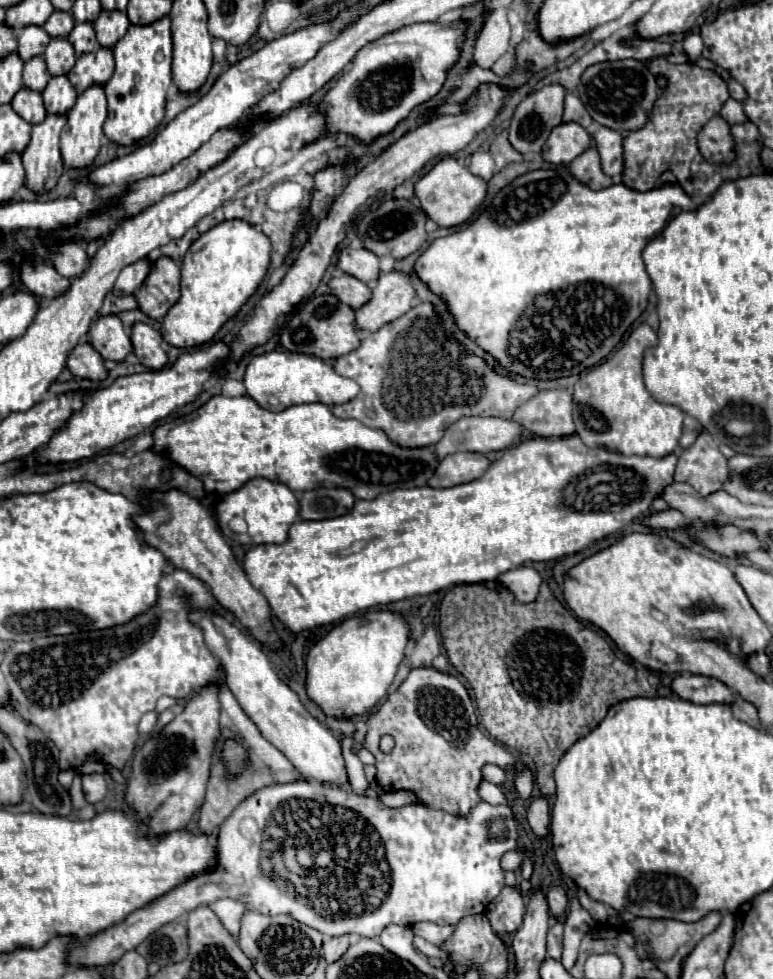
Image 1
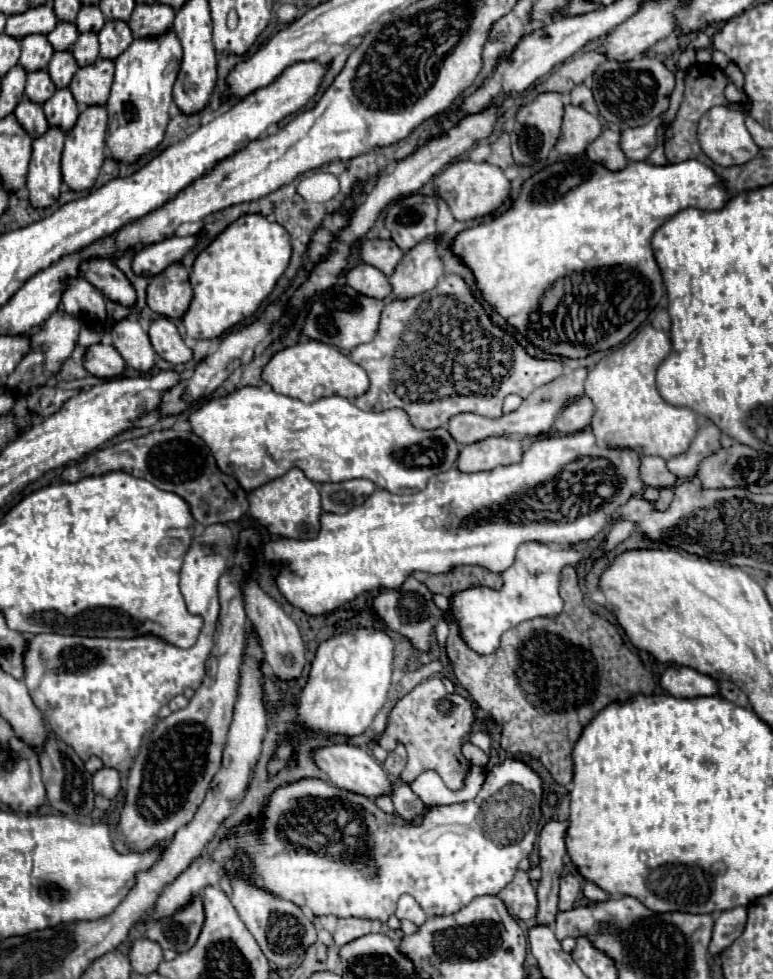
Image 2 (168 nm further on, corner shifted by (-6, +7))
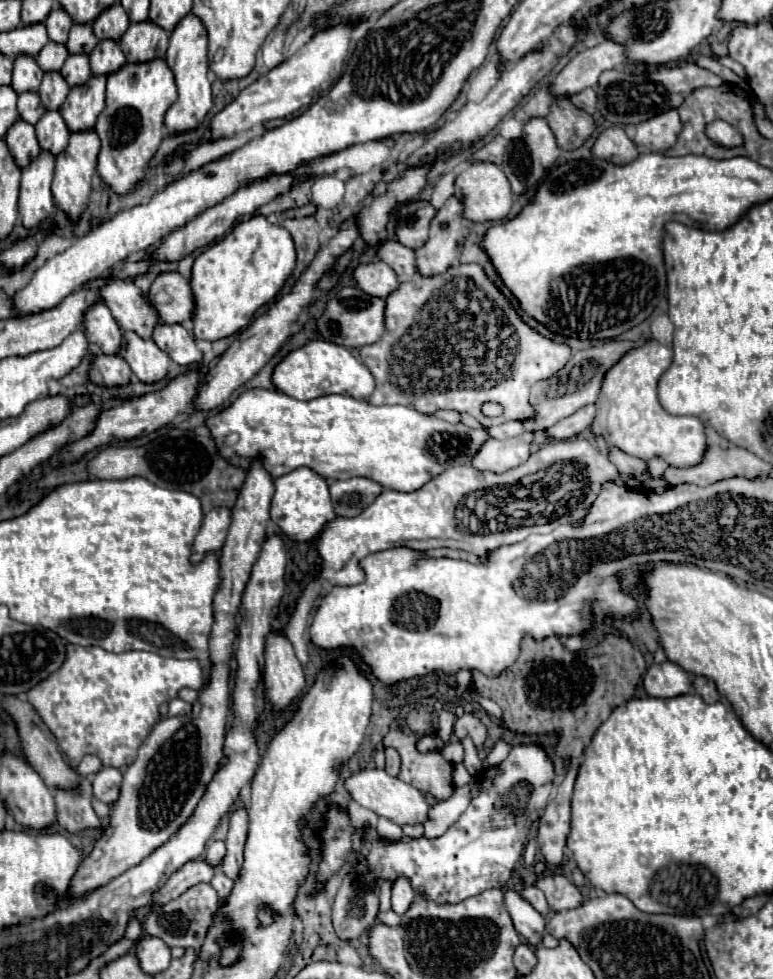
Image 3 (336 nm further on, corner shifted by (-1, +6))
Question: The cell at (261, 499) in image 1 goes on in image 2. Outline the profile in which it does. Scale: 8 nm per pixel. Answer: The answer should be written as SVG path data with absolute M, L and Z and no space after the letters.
M300 468L288 470L284 476L278 476L250 492L246 492L246 498L250 500L248 518L268 530L270 534L284 536L284 538L314 538L320 530L320 494L318 486L310 482Z

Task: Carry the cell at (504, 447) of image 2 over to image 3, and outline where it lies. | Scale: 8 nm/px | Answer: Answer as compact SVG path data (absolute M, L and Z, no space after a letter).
M525 431L517 437L503 439L503 441L489 439L473 457L473 467L481 471L485 469L493 473L505 473L529 459L533 437L535 437L533 431Z

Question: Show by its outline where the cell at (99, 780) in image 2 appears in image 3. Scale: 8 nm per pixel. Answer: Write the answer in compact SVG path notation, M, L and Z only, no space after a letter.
M103 767L95 779L93 779L93 795L99 801L105 801L107 805L113 805L119 797L119 787L121 787L121 771L115 767Z

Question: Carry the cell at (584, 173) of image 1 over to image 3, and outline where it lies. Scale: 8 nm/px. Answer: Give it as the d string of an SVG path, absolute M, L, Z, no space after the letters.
M609 127L597 137L593 145L593 155L607 159L615 165L625 165L639 155L639 149L633 139L627 137L623 127Z

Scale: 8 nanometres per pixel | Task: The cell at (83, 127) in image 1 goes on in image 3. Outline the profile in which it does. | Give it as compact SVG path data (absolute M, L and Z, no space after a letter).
M83 131L83 133L71 133L69 145L59 157L55 159L55 177L51 185L51 193L55 199L55 205L71 219L77 221L89 203L91 193L91 179L95 175L97 167L97 153L99 153L99 137L95 131Z

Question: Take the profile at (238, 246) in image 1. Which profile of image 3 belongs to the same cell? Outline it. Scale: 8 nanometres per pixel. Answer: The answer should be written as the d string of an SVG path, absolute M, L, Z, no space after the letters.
M263 215L237 223L225 239L209 245L195 259L191 275L191 289L195 295L195 339L217 341L243 329L253 313L283 289L295 269L295 259L291 233L269 223Z

